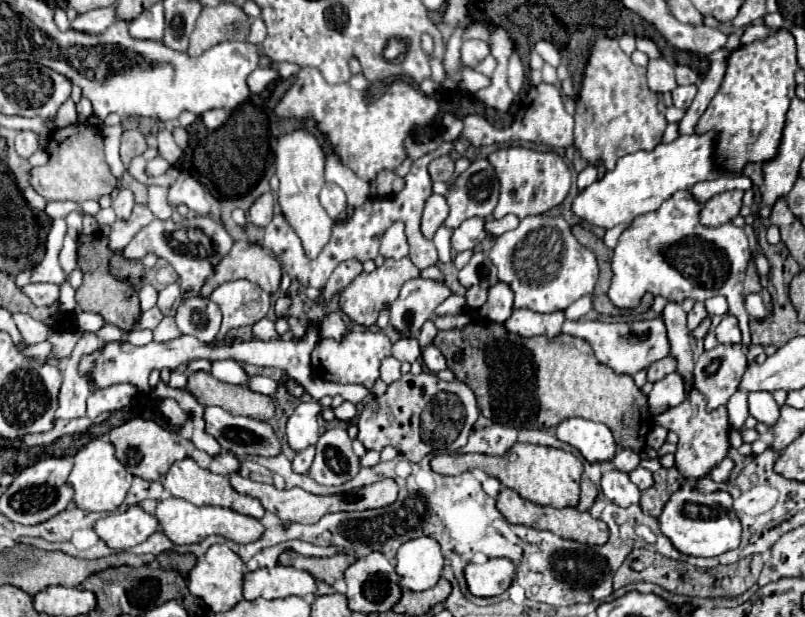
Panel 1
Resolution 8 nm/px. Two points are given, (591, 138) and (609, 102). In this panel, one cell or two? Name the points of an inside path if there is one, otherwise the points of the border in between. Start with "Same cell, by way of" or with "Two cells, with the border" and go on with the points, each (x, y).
Same cell, by way of (600, 119)

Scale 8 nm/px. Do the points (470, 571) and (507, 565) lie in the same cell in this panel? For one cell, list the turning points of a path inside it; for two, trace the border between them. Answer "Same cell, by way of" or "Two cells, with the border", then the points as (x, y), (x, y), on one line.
Same cell, by way of (488, 568)

